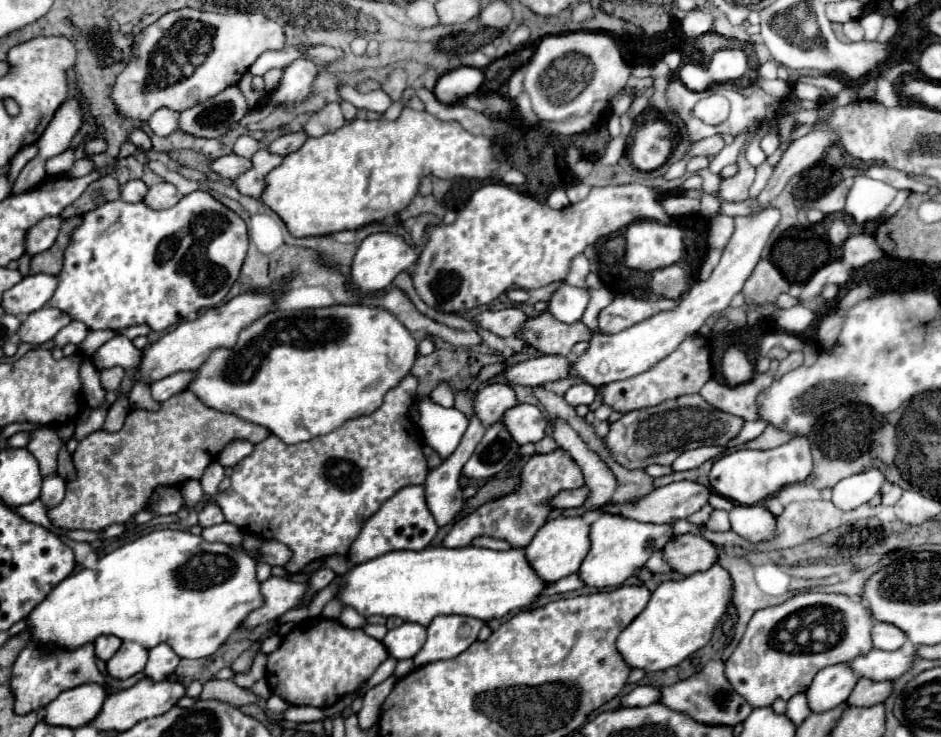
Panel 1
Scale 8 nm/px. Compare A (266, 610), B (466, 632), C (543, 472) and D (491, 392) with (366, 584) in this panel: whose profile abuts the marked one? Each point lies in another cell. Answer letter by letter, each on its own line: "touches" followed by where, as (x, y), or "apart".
A: apart
B: touches (457, 614)
C: touches (455, 547)
D: apart

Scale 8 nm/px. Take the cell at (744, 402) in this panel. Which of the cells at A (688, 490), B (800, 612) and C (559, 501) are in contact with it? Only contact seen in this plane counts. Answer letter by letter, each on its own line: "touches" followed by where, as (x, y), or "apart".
A: apart
B: apart
C: apart

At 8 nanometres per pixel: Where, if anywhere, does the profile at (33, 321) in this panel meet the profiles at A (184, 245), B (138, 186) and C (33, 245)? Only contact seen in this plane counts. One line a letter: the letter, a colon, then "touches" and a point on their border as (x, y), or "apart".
A: touches (62, 310)
B: apart
C: apart

